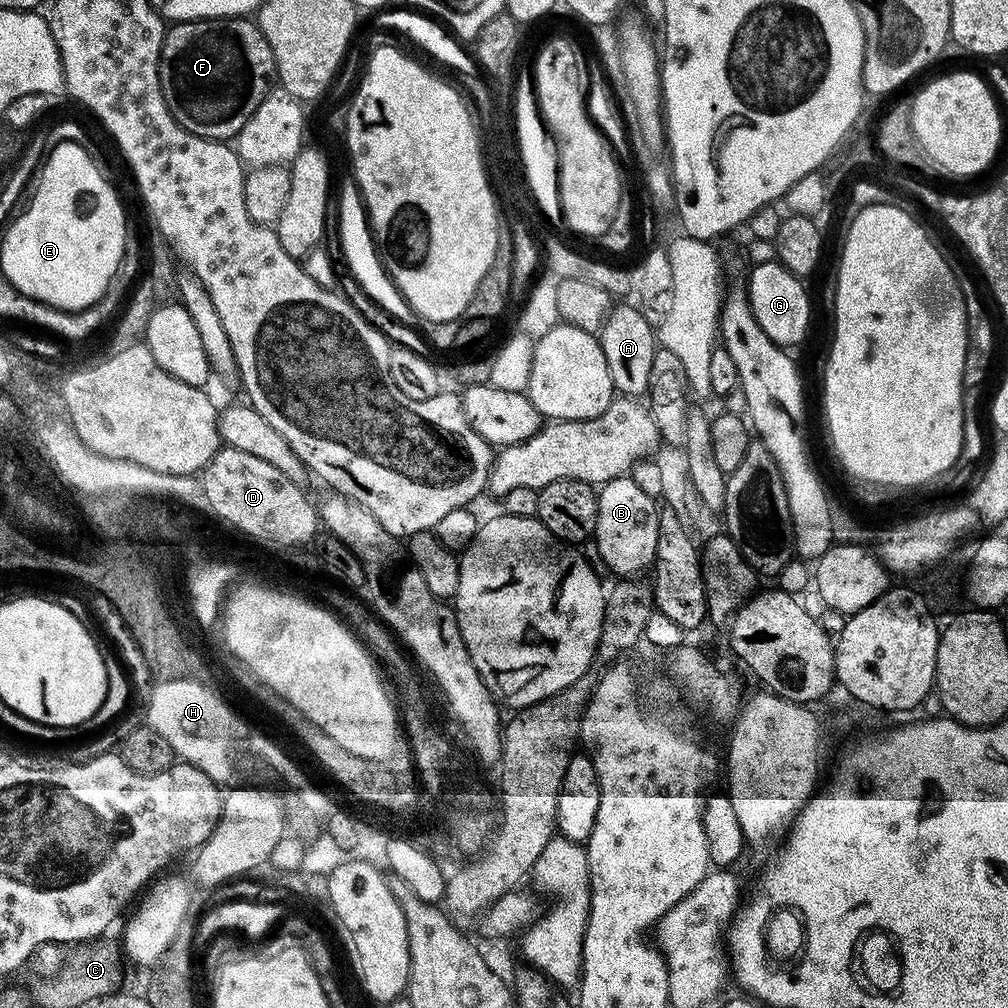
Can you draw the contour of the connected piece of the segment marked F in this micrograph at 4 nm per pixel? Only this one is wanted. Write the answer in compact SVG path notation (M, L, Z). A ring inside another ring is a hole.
M226 16L218 20L182 20L173 23L165 31L162 50L160 51L160 85L162 86L162 94L172 117L190 134L201 136L207 140L231 141L242 130L242 126L246 126L246 122L252 117L254 110L258 110L261 102L270 95L271 88L268 87L274 84L276 79L274 50L270 50L270 42L266 42L266 38L255 19L243 16Z

